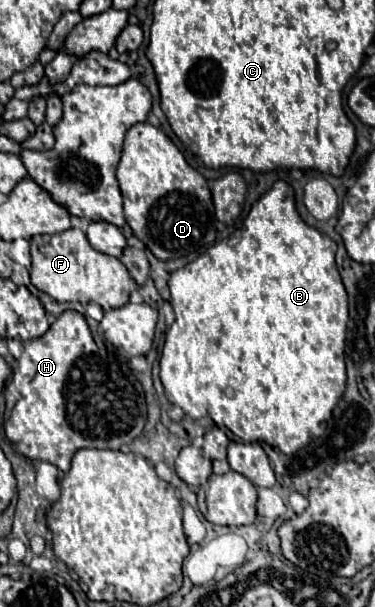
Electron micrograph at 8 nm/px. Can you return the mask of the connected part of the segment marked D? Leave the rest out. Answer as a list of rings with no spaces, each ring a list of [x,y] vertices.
[[[149,122],[135,124],[127,130],[117,180],[127,224],[155,258],[173,260],[187,254],[199,256],[215,244],[217,220],[207,180],[187,164],[163,130]]]

